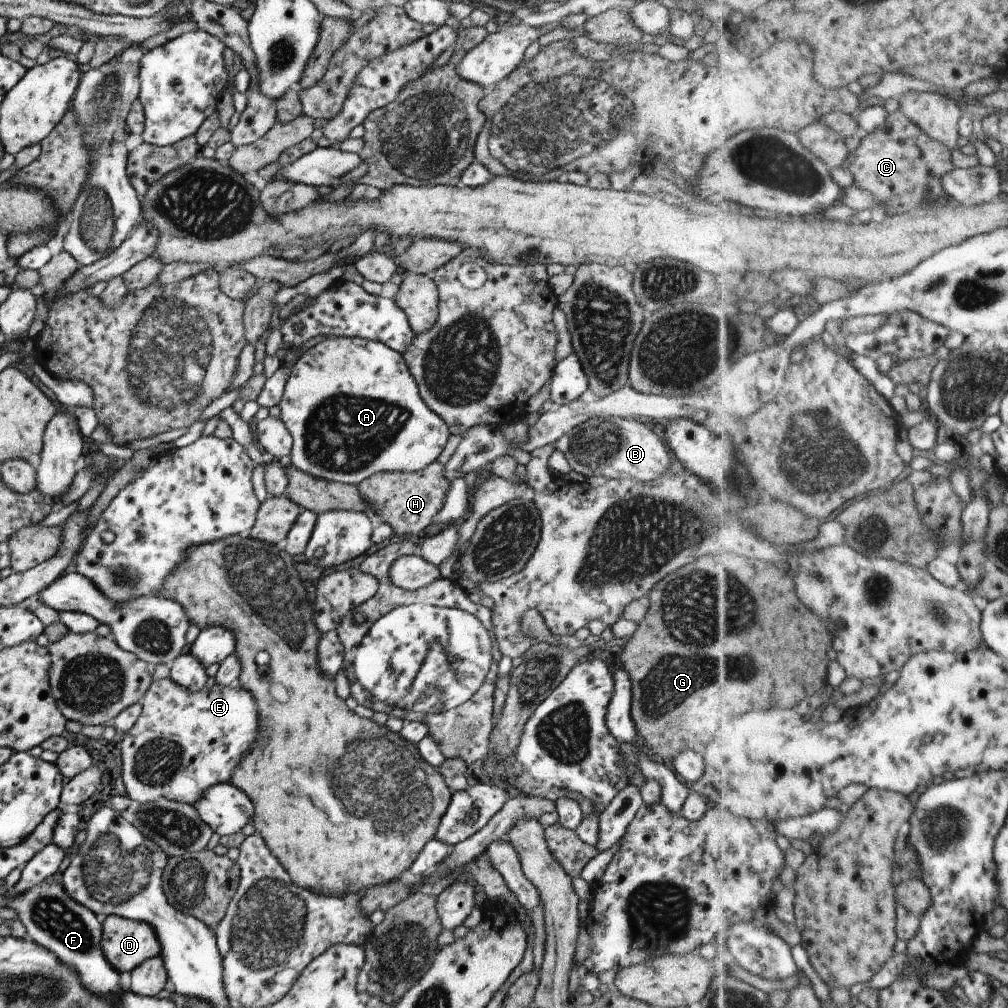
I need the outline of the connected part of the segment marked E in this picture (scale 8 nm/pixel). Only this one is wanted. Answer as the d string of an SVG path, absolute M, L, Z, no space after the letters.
M168 677L154 681L140 703L142 712L139 719L118 741L126 795L137 803L151 803L164 797L194 804L205 790L215 784L229 782L238 761L249 751L257 735L259 714L254 697L240 686L222 686L211 680L200 692L191 693Z

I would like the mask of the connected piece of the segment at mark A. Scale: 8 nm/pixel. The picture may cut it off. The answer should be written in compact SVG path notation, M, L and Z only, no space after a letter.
M331 337L306 350L291 368L291 373L288 375L279 406L281 410L280 418L294 440L288 461L299 471L326 482L332 481L334 483L358 485L359 482L362 482L378 471L418 472L442 456L441 452L442 450L444 451L448 436L451 434L449 426L442 420L442 417L432 412L420 396L418 385L410 372L403 354L392 350L392 348L383 342L369 341L360 337Z

